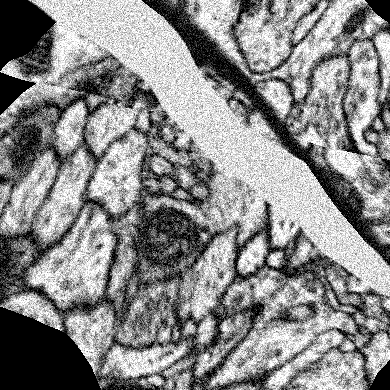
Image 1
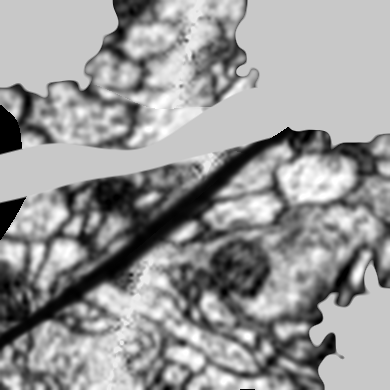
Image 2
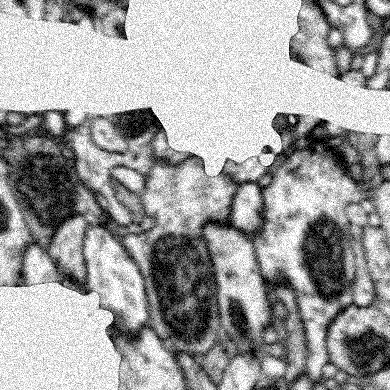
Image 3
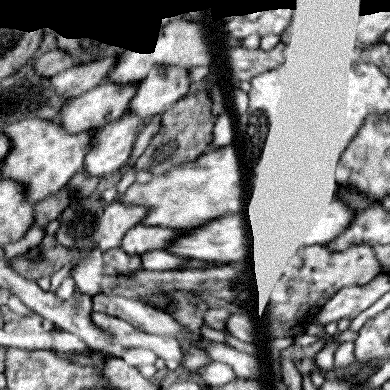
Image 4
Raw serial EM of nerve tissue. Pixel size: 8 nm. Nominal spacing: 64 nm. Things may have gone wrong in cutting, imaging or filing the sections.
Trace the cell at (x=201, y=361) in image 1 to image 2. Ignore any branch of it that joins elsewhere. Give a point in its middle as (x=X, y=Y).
(x=273, y=266)

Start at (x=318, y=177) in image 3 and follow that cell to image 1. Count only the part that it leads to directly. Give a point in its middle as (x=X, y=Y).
(x=274, y=341)

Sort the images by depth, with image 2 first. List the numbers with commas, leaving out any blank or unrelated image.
2, 4, 1, 3

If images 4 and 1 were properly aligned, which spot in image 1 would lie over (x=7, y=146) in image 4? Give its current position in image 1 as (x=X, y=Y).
(x=39, y=287)

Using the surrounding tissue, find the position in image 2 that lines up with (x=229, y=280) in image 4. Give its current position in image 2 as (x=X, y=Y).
(x=209, y=253)

